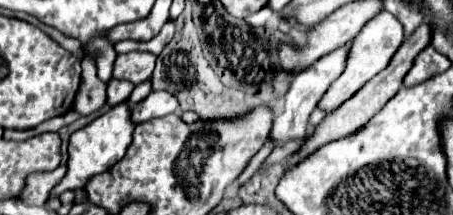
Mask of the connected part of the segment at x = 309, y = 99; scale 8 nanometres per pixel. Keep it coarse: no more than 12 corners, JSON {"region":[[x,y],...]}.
{"region":[[349,45],[295,75],[271,143],[309,133],[309,115],[343,73]]}

